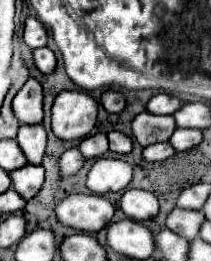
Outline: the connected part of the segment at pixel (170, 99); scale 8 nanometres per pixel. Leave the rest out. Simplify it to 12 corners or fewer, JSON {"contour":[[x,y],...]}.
{"contour":[[157,93],[149,99],[147,111],[173,115],[183,105],[177,97]]}

